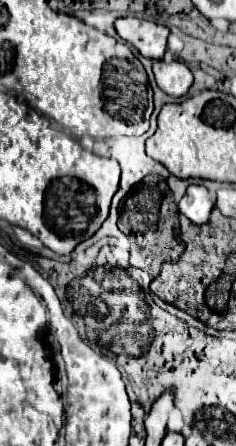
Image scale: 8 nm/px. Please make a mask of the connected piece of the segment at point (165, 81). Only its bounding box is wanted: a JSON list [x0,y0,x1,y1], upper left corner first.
[153,61,193,97]

